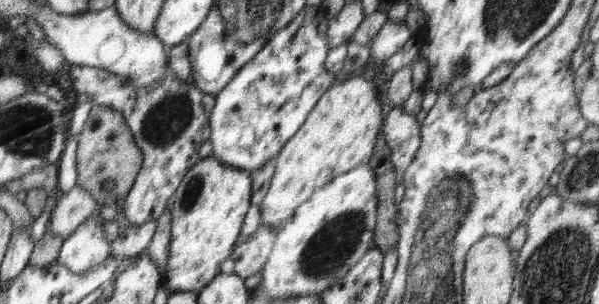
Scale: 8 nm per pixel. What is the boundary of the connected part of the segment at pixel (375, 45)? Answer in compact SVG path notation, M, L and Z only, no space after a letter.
M387 20L370 42L370 58L373 60L388 59L411 38L405 22Z

